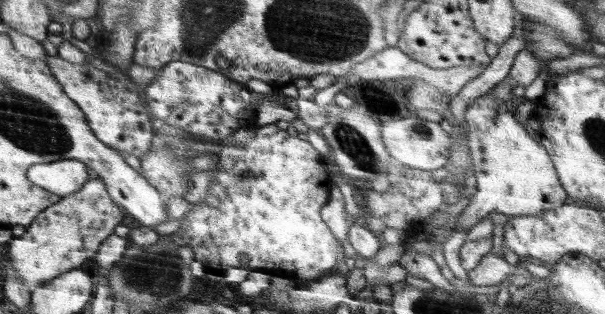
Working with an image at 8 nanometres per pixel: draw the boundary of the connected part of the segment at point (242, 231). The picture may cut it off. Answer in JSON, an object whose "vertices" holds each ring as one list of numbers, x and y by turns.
{"vertices":[[276,124,256,127,255,132,254,138,244,144,235,144,231,136,220,142,222,149,212,169,207,195,181,217,182,227,176,234,169,235,170,240,182,247,191,247,194,260,222,275,231,267,280,269,282,273,298,271,302,279,318,279,320,275,333,273,338,263,338,241,320,219,320,209,326,205,332,187,324,157,308,141,291,137]]}

